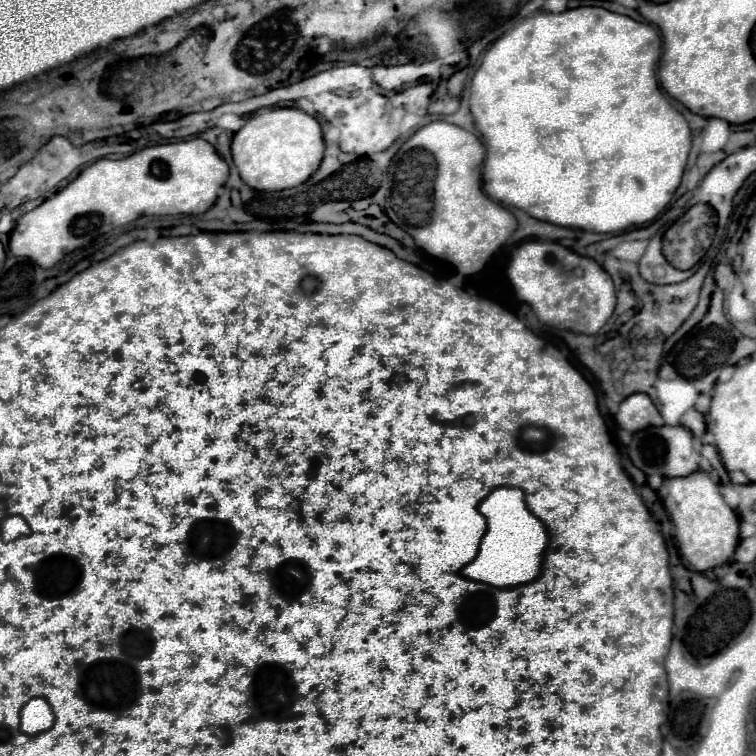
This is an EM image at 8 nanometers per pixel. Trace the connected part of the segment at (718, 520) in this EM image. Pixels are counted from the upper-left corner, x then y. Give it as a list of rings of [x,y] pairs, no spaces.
[[[694,472],[686,478],[664,478],[658,496],[674,522],[680,556],[692,570],[706,572],[730,562],[730,556],[740,542],[738,516],[724,502],[718,484],[714,484],[704,472]]]

